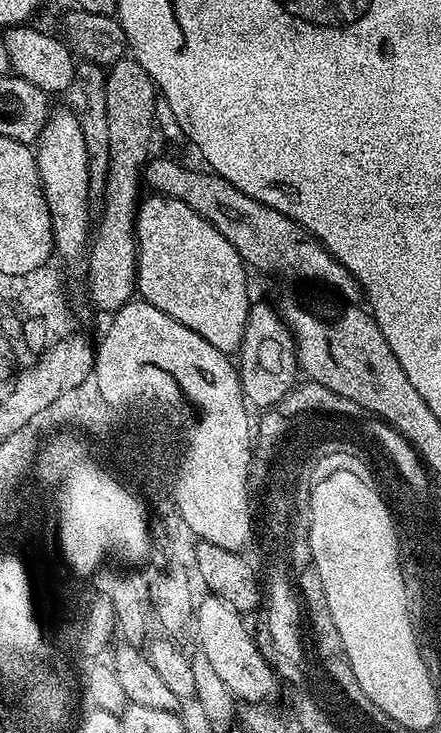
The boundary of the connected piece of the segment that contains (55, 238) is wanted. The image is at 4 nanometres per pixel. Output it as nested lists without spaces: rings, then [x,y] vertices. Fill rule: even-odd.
[[[53,111],[48,117],[46,126],[41,130],[40,137],[36,139],[34,151],[40,187],[44,189],[46,206],[50,210],[52,247],[55,255],[57,257],[60,255],[68,264],[83,265],[90,247],[90,225],[94,216],[88,213],[90,174],[79,115],[75,111],[73,113]]]

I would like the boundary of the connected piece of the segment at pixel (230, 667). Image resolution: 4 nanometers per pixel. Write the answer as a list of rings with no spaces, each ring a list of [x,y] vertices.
[[[205,595],[204,601],[196,605],[194,617],[194,632],[200,635],[199,651],[210,658],[210,666],[218,673],[218,678],[226,682],[226,686],[236,697],[237,701],[245,705],[263,705],[276,691],[282,687],[276,672],[267,663],[261,652],[261,645],[256,644],[254,637],[248,633],[248,628],[243,624],[242,613],[234,606],[228,605],[216,595]]]

